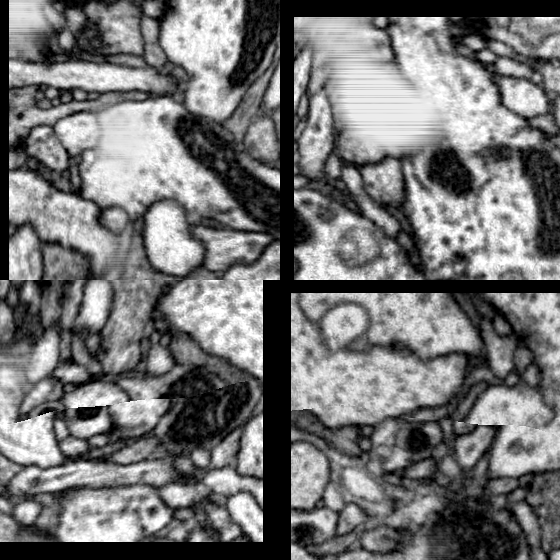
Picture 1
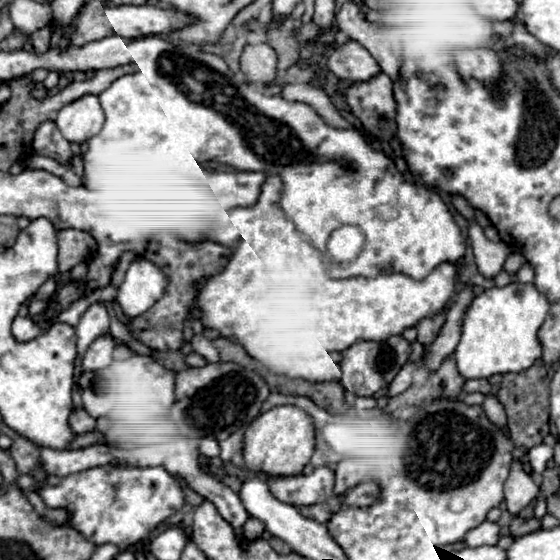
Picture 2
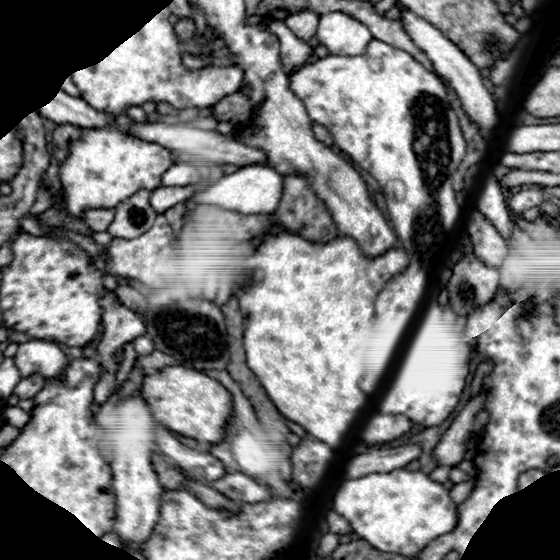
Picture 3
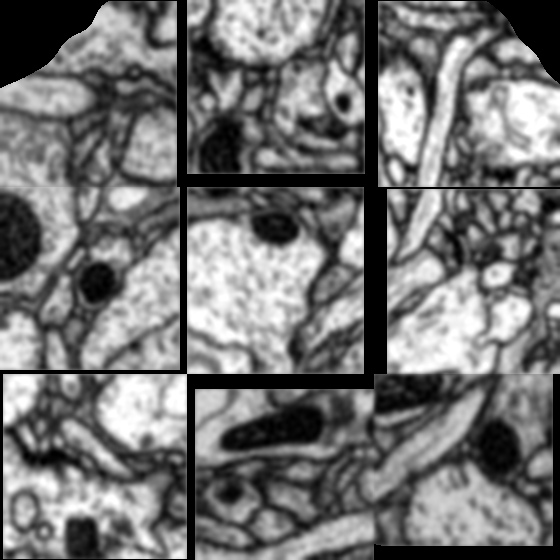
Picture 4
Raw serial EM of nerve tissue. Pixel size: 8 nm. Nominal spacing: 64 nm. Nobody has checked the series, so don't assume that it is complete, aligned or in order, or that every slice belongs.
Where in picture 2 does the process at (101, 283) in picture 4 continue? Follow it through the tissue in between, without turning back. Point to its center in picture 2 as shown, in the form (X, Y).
(367, 366)

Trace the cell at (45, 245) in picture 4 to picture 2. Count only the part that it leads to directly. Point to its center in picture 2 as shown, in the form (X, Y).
(425, 486)

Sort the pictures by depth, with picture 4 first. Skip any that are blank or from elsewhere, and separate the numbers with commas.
4, 3, 2, 1

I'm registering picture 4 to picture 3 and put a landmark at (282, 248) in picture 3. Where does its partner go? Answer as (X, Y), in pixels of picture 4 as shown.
(304, 260)

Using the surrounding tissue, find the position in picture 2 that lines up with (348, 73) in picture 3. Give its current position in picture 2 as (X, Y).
(114, 137)

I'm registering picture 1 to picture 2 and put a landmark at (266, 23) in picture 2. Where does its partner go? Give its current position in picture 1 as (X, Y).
(270, 94)

